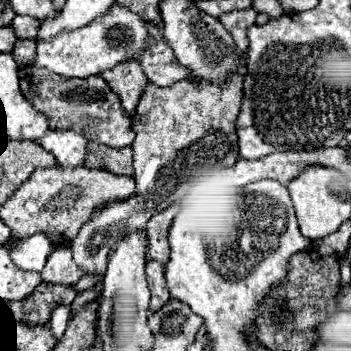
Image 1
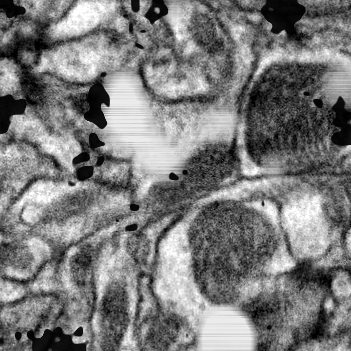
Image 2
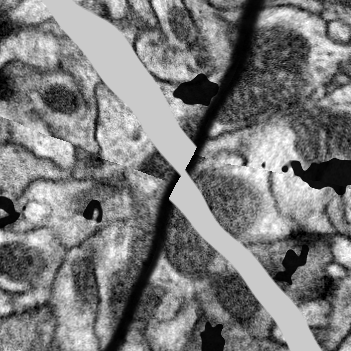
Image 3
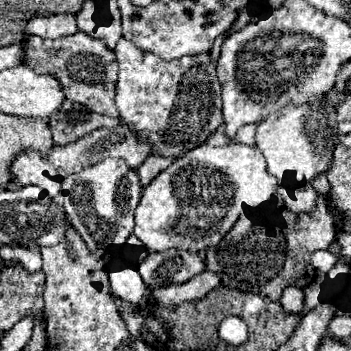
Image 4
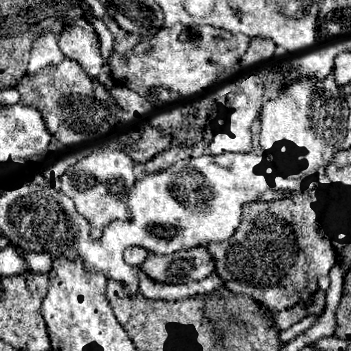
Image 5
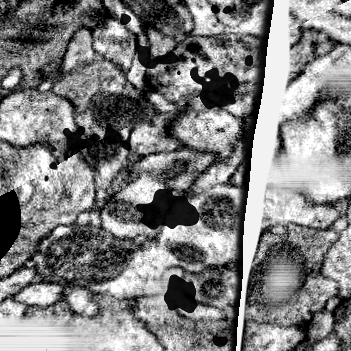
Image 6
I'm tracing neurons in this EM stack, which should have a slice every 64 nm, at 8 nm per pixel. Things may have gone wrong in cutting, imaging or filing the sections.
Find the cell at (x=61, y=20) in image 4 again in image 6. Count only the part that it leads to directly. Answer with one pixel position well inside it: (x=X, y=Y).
(x=80, y=50)

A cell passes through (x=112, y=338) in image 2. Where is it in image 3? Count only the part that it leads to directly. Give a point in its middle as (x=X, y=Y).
(x=123, y=253)

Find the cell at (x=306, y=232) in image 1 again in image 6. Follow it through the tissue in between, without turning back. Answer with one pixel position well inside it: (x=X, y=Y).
(x=332, y=158)

